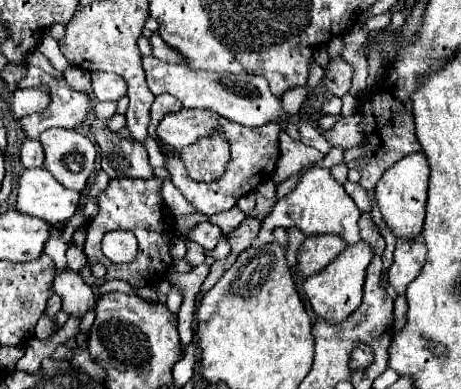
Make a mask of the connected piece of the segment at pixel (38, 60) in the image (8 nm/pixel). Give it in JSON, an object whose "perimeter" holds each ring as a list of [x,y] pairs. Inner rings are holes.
{"perimeter":[[[36,50],[34,54],[30,54],[26,58],[27,66],[36,66],[42,68],[43,71],[50,74],[53,77],[61,78],[62,72],[56,70],[50,63],[49,59],[42,54],[39,50]]]}

